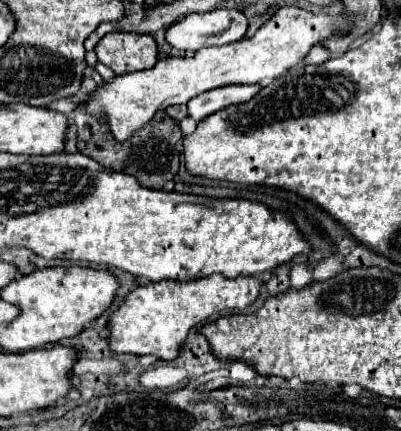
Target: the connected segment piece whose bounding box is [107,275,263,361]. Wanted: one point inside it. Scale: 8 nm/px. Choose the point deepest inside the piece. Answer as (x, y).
(155, 319)

